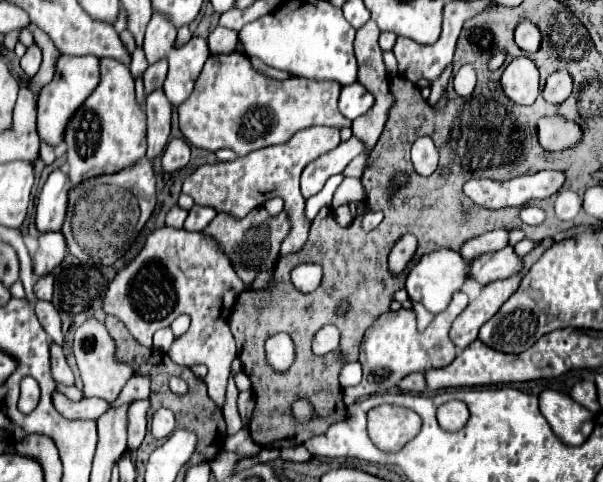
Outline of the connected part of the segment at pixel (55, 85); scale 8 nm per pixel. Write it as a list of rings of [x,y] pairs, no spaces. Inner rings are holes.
[[[60,55],[58,57],[58,71],[54,69],[54,79],[42,87],[38,99],[38,135],[50,143],[58,145],[62,141],[62,133],[72,117],[72,113],[84,103],[84,99],[96,89],[100,82],[100,59],[94,55],[72,57]]]

